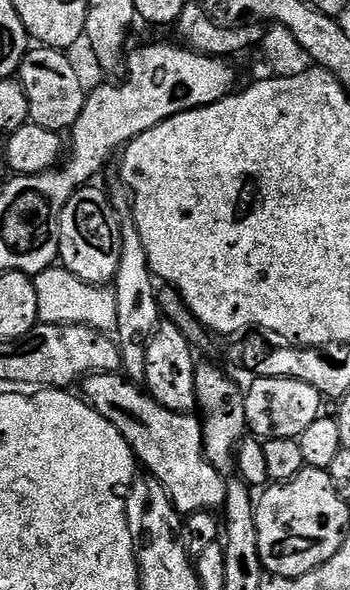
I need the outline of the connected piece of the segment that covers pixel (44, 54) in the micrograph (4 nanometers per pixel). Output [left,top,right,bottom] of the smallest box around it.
[16,46,87,134]

